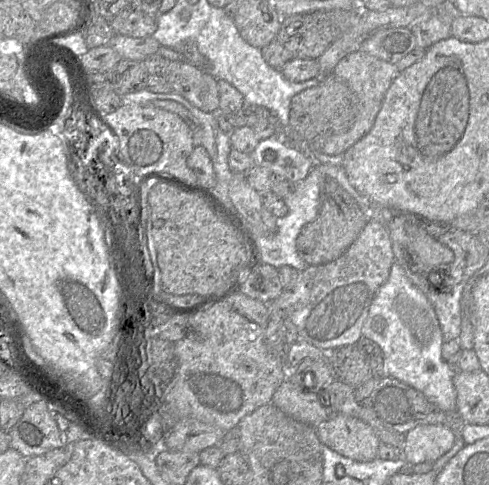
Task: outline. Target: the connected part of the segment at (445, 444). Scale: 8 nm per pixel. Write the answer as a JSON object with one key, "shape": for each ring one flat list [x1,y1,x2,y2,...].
{"shape":[[442,424,419,425,404,436,402,457,409,464,433,463,447,453,455,442,455,432]]}

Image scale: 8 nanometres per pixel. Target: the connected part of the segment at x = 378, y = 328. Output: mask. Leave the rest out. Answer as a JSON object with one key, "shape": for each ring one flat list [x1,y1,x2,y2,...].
{"shape":[[396,261,389,278,376,292,362,335,380,346,384,355,384,378,395,378,410,385,444,412,457,412,453,382,457,369,442,358,444,339,435,310,426,294,412,283]]}

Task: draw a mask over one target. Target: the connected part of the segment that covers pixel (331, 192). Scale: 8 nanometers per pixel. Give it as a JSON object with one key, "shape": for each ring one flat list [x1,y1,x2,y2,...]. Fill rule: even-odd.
{"shape":[[321,178,319,212,312,222,301,229,296,239,297,252,309,266,332,262,351,246,367,223,367,214,336,180]]}

